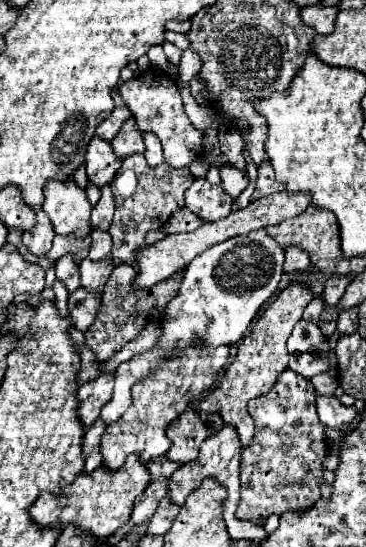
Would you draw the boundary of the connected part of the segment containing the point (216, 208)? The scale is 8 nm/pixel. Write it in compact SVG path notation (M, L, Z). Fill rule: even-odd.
M194 179L192 187L184 195L186 207L196 213L202 223L214 223L232 213L232 197L226 195L220 185L212 185L208 179Z

